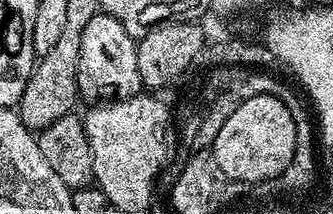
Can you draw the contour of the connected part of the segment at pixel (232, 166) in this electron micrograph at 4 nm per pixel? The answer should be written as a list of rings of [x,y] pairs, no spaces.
[[[270,94],[251,96],[251,100],[243,100],[243,104],[239,104],[239,108],[231,112],[231,116],[227,116],[226,123],[223,124],[223,128],[219,128],[219,136],[215,136],[211,147],[211,156],[217,161],[226,178],[238,184],[244,184],[244,182],[269,184],[274,178],[285,173],[295,152],[295,122],[287,110],[287,105]]]

